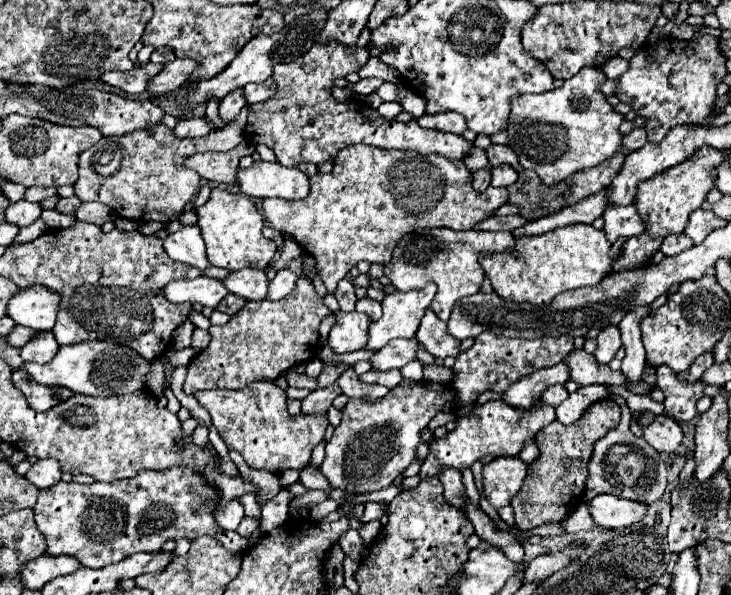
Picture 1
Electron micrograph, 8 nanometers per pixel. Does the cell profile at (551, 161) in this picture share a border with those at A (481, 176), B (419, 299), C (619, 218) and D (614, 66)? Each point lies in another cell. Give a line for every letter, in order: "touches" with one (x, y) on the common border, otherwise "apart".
A: apart
B: apart
C: apart
D: touches (603, 73)

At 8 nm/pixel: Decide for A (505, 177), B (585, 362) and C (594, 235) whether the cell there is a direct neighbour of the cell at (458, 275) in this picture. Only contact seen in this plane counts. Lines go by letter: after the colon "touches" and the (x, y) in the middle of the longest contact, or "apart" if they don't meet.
A: apart
B: apart
C: touches (498, 252)

